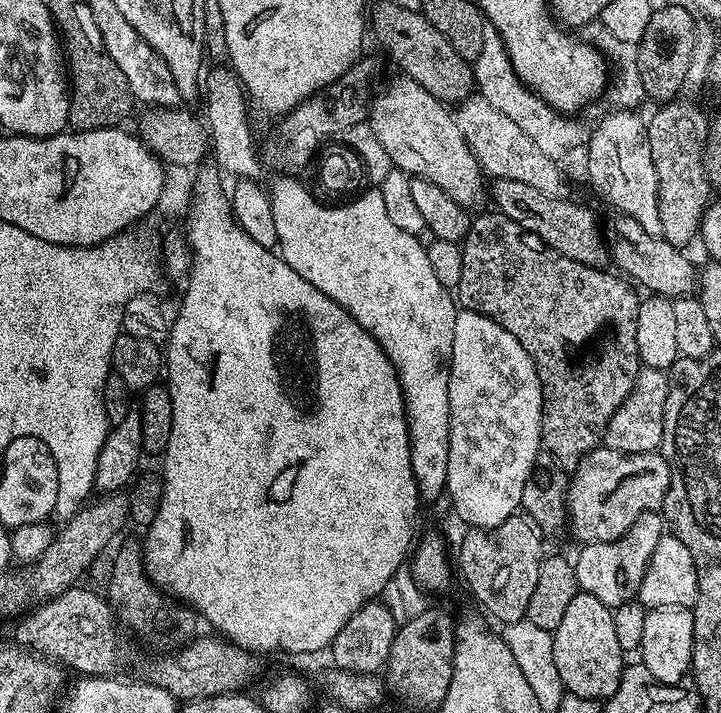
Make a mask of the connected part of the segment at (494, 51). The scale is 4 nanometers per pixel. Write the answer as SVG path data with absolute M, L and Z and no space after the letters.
M494 30L484 33L482 54L478 54L474 62L474 88L483 100L494 106L494 110L506 114L510 122L522 126L530 142L534 142L534 146L538 146L538 150L542 150L542 154L546 154L552 160L563 161L562 158L567 152L572 152L575 148L583 149L588 143L590 132L587 127L584 129L576 118L569 118L551 108L517 78L503 39Z

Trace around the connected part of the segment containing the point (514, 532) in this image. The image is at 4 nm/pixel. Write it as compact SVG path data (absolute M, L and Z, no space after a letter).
M520 514L496 528L469 527L467 531L460 540L458 572L464 575L473 598L485 608L483 611L489 617L492 615L494 619L501 620L501 625L525 619L538 582L538 570L546 555L546 549L540 545L541 533Z

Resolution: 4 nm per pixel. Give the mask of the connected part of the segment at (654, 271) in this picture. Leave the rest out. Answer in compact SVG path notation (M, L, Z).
M619 214L613 217L608 228L606 224L608 255L611 263L616 263L615 267L629 281L635 282L641 289L648 288L644 290L649 293L669 298L690 296L697 291L698 268L697 265L692 265L692 260L684 253L687 251L683 247L670 243L661 235L646 234L646 230L642 230L634 218Z

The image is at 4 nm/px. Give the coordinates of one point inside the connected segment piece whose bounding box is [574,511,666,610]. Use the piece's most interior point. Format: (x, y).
(612, 571)

